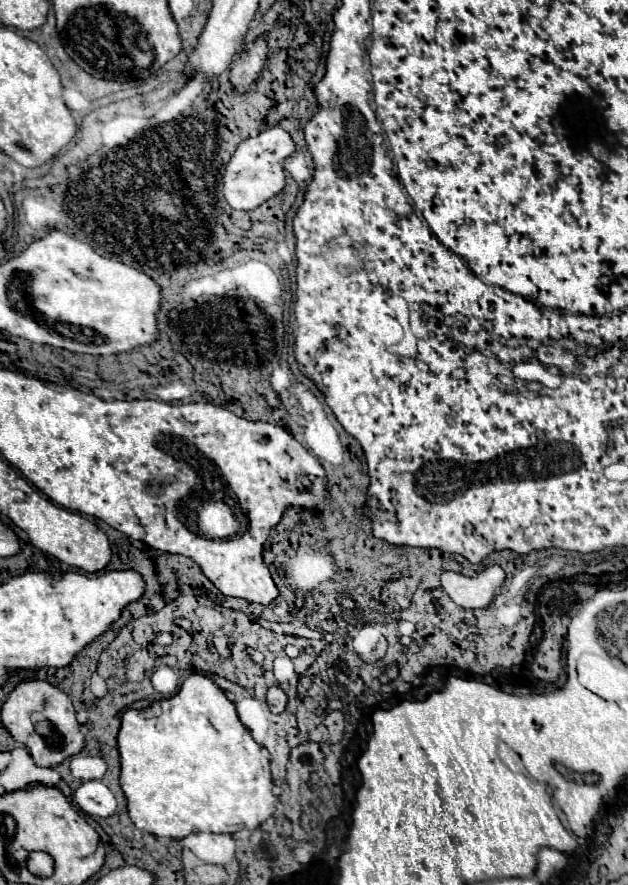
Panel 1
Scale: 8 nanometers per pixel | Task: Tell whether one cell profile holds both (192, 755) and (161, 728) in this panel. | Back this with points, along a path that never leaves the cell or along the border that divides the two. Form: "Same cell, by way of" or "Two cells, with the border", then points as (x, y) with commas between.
Same cell, by way of (176, 744)

